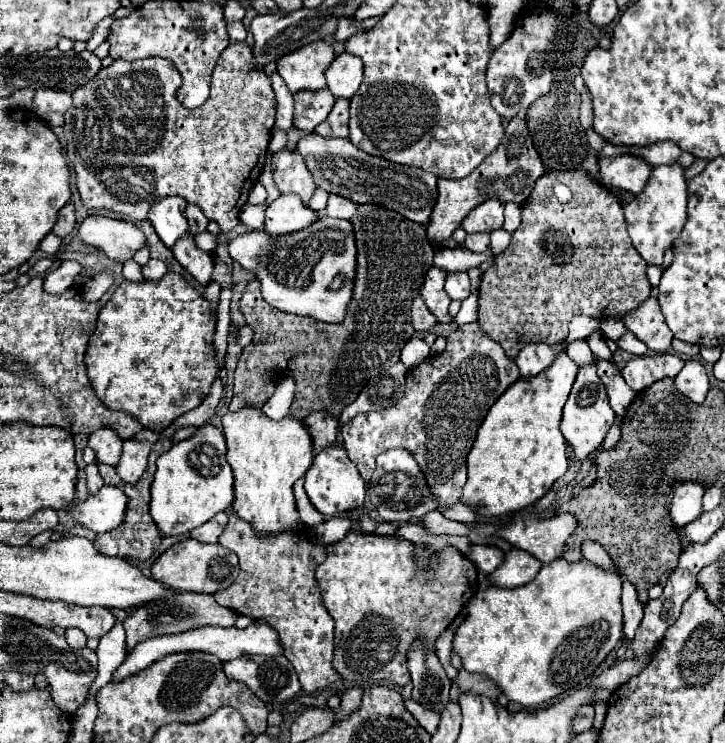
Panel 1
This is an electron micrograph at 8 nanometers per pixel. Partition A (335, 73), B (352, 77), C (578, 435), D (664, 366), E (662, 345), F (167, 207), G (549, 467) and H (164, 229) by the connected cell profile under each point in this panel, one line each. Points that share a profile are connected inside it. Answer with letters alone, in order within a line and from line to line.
A B
C
D
E
F H
G

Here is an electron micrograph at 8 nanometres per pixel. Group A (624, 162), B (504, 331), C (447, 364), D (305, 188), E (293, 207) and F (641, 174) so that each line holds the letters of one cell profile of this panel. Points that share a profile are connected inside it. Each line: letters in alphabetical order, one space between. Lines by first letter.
A F
B
C
D
E

